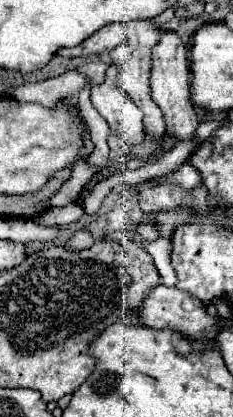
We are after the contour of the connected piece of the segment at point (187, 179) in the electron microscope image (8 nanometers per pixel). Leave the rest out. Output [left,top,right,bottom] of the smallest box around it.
[168,160,202,192]

